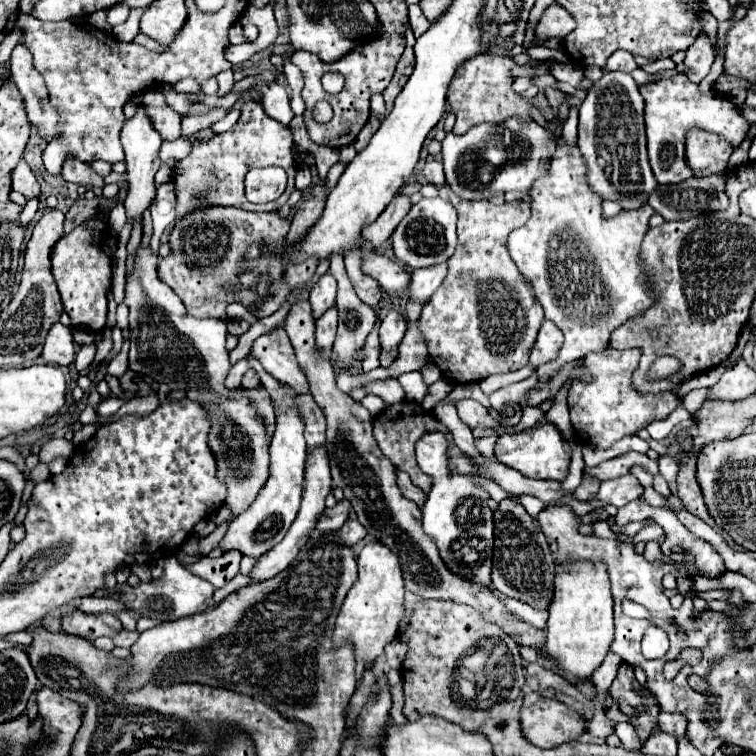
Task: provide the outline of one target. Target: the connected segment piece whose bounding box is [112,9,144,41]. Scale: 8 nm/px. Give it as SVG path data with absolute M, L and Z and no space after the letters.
M132 9L128 21L112 29L114 37L120 39L120 41L132 41L132 39L138 35L138 23L140 23L142 13L144 13L144 9Z

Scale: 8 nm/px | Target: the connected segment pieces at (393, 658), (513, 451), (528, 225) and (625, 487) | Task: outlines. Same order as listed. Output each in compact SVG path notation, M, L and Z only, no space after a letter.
M394 637L394 641L390 641L386 645L386 659L388 659L388 665L392 669L400 669L404 657L406 657L406 643L400 641L400 637Z
M538 423L522 433L514 435L502 435L496 441L496 457L520 471L524 477L530 479L554 479L554 481L564 481L568 475L568 465L570 465L570 445L562 437L562 433L552 425L552 423Z
M556 117L554 127L548 127L548 131L556 139L556 151L550 157L550 167L546 175L540 177L530 191L532 215L520 229L514 229L508 237L508 251L512 261L532 283L536 297L544 307L546 319L554 321L564 333L564 347L560 349L558 361L546 363L538 369L540 381L548 381L548 377L554 377L554 371L558 373L564 363L584 359L588 353L606 351L610 345L610 333L614 329L618 329L626 321L644 315L656 303L656 293L652 293L650 279L640 265L640 245L648 231L648 219L654 209L650 209L650 205L642 205L640 209L620 211L616 217L604 217L604 199L594 189L590 189L586 161L578 145L568 145L562 139L562 125L564 121Z
M622 475L618 479L610 479L600 483L600 491L596 495L596 501L608 501L614 507L622 507L638 497L642 497L644 487L634 475Z

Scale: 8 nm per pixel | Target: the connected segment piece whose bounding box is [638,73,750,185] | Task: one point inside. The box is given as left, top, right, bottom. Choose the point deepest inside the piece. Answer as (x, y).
(672, 106)

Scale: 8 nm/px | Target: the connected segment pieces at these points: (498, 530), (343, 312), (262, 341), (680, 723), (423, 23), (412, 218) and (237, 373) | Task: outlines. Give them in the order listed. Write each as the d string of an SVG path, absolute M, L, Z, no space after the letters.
M516 497L504 499L494 511L494 557L492 557L492 587L506 597L518 599L532 607L548 607L554 595L556 563L550 555L548 541L534 517L518 503Z
M340 255L330 257L328 273L338 281L338 335L334 343L334 353L344 363L352 363L354 353L364 347L364 341L376 323L376 313L356 295L350 279L346 277L344 261Z
M276 329L258 337L250 355L254 355L274 379L290 385L296 395L304 395L310 391L304 371L296 361L294 349L284 329Z
M660 711L658 725L662 727L664 733L672 733L676 737L682 737L682 733L686 733L688 719L682 713L666 713L666 711Z
M410 5L410 27L412 27L412 31L414 31L414 37L420 37L420 35L426 33L428 27L430 27L430 23L428 23L428 19L424 17L420 5Z
M440 197L420 199L416 205L412 205L410 213L400 221L400 225L392 233L394 255L412 269L432 267L436 263L448 261L448 257L456 249L456 219L458 213L452 203Z
M247 357L238 361L229 371L229 374L225 380L225 386L229 389L240 387L242 377L249 368L250 366Z

